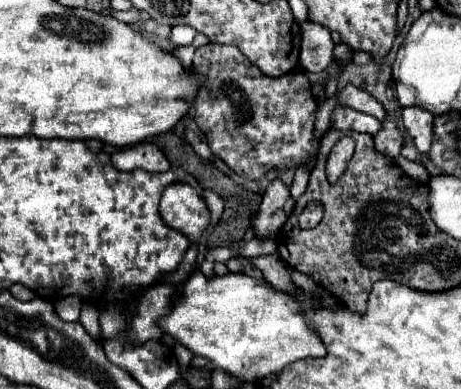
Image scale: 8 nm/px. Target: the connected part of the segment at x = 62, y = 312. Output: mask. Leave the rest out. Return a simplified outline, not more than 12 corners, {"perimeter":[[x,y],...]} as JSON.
{"perimeter":[[79,297],[55,303],[57,315],[67,322],[79,320]]}

